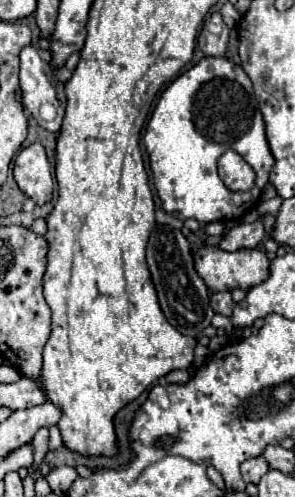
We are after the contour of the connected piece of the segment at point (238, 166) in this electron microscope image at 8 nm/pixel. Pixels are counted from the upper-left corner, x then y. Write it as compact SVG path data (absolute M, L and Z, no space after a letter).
M228 149L219 159L219 177L229 191L249 191L256 174L239 154Z

